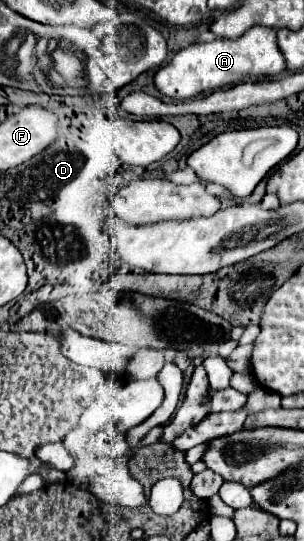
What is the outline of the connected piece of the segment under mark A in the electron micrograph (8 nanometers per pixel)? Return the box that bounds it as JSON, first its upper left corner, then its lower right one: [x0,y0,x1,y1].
[154,25,286,99]

